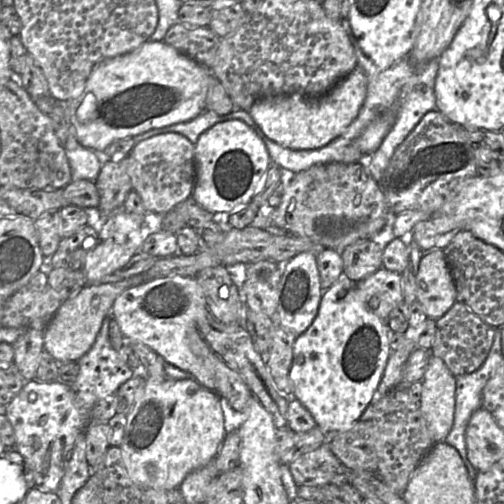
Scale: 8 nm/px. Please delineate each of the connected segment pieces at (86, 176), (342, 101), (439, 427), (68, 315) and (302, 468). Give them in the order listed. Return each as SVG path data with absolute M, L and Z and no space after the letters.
M72 124L68 128L65 151L71 168L72 180L95 182L105 161L79 143L76 128Z
M357 66L328 93L307 97L298 93L266 97L249 110L250 116L268 138L293 150L322 148L340 137L358 116L367 94L367 78Z
M431 355L421 382L421 412L433 441L442 442L453 425L456 378L442 359Z
M142 275L132 276L117 282L87 284L65 300L44 330L44 350L59 363L77 362L94 344L102 323L110 314L115 299L125 290L141 282L147 282Z
M329 438L317 449L296 457L289 469L297 485L323 486L330 483L336 473L343 473L343 466L329 447Z

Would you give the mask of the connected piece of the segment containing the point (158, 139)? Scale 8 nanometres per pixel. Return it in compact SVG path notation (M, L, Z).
M175 132L152 136L136 143L128 157L132 190L140 196L149 214L163 215L191 198L196 182L195 145L186 136Z

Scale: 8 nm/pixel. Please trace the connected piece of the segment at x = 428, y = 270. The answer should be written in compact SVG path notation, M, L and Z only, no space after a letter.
M443 250L425 252L416 273L416 300L423 306L426 315L438 320L456 301L456 287Z

